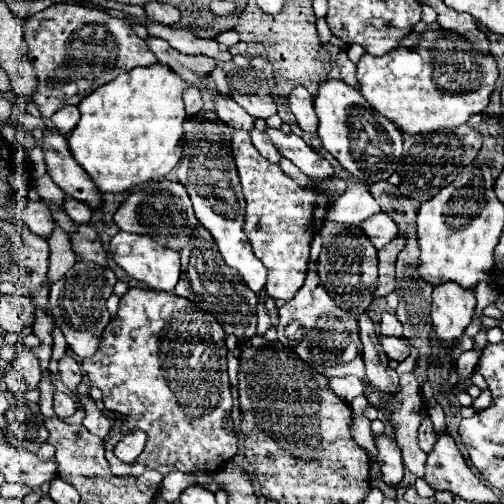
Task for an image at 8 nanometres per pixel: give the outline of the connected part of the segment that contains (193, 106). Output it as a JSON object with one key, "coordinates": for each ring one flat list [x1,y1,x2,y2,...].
{"coordinates":[[189,84,183,92,183,100,185,100,185,108,187,108,187,116,195,116,199,112,203,112,203,100,201,100,201,92]]}

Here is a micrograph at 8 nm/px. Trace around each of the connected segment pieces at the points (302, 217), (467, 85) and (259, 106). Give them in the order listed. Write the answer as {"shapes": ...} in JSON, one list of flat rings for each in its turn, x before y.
{"shapes":[[[235,130,233,134,233,158,241,176,241,186,243,186,243,196,247,202,245,208,245,234,253,246,255,256,267,266,267,284,265,290,271,298,283,298,283,300,291,300,297,290,301,288,301,284,305,282,307,276,307,264,309,264,309,244,311,240,317,236,317,232,321,230,327,212,329,212,329,204,331,198,329,194,325,194,319,188,303,188,299,184,295,184,293,178,289,178,277,164,269,162,267,158,261,158,259,150,253,146,251,136,247,130]],[[445,30,413,34,409,40,403,40,401,48,395,48,385,56,363,54,357,62,359,92,377,112,395,122,403,134,429,134,439,128,457,128,473,114,483,114,489,104,489,94,495,88,497,74,497,62,493,56,485,60,481,52,469,48,467,40,461,40,461,36]],[[259,80,259,90,255,94,241,94,241,92,235,92,231,90,231,96,233,100,243,106,253,118,269,118,271,114,275,114,275,102,269,94,269,88,267,88,267,82,265,80]]]}

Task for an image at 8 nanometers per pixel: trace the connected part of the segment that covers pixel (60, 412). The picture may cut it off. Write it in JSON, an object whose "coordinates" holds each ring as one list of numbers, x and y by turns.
{"coordinates":[[55,392,55,400,53,400,53,408,55,408,55,414,59,418,69,418,75,414,77,410,77,404,75,400,69,396,69,394,63,394,63,392]]}

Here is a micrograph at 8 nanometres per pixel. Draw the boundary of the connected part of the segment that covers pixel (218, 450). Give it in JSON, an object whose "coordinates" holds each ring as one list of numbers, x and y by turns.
{"coordinates":[[129,288,127,294,121,296,117,316,115,316,115,318,109,322,109,326,105,328,97,352,95,352,91,358,85,358,85,360,83,360,83,372,87,374,89,384,97,386,97,388,103,392,103,404,105,404,105,408,111,410,111,412,119,412,121,416,127,416,127,420,123,420,123,424,121,424,121,432,123,432,123,434,131,432,133,428,139,428,139,430,143,430,143,432,147,434,145,450,143,450,143,454,135,460,135,464,119,462,119,458,117,458,115,452,113,452,113,448,115,448,117,442,107,442,107,444,105,444,105,456,107,456,107,462,109,462,113,474,117,474,117,476,141,476,145,470,159,470,163,476,167,476,167,474,173,472,173,470,181,470,181,472,195,472,195,470,215,472,215,470,219,470,229,458,233,458,233,456,237,454,237,438,235,438,235,436,229,436,229,434,223,430,223,426,221,426,225,414,227,414,227,412,231,410,231,406,233,406,231,388,229,388,229,378,227,378,225,330,221,328,221,324,219,324,209,312,205,312,203,308,199,308,195,302,191,302,191,300,187,300,187,298,181,298,181,296,173,294,173,292,157,292,157,290]]}

